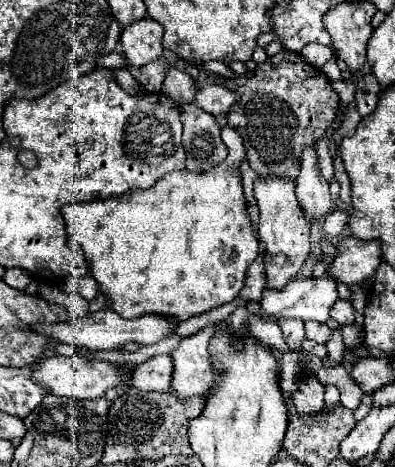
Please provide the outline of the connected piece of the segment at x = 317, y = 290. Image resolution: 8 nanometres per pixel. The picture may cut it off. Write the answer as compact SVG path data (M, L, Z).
M325 274L321 278L297 278L287 284L287 290L265 290L261 298L261 312L267 320L285 320L285 318L301 318L301 320L317 320L327 322L329 310L337 302L337 288L339 280Z

